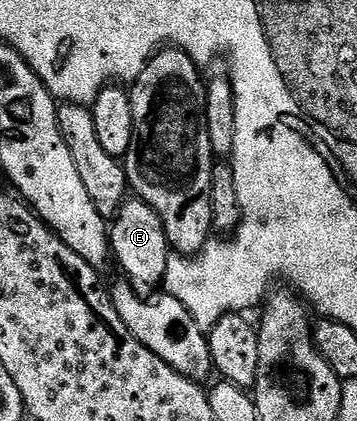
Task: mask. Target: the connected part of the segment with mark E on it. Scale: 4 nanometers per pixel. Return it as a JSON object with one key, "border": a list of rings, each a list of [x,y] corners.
{"border":[[[124,200],[110,224],[110,252],[114,257],[114,264],[124,271],[123,279],[139,296],[147,298],[163,285],[170,255],[168,239],[162,226],[162,218],[154,214],[145,200]]]}

